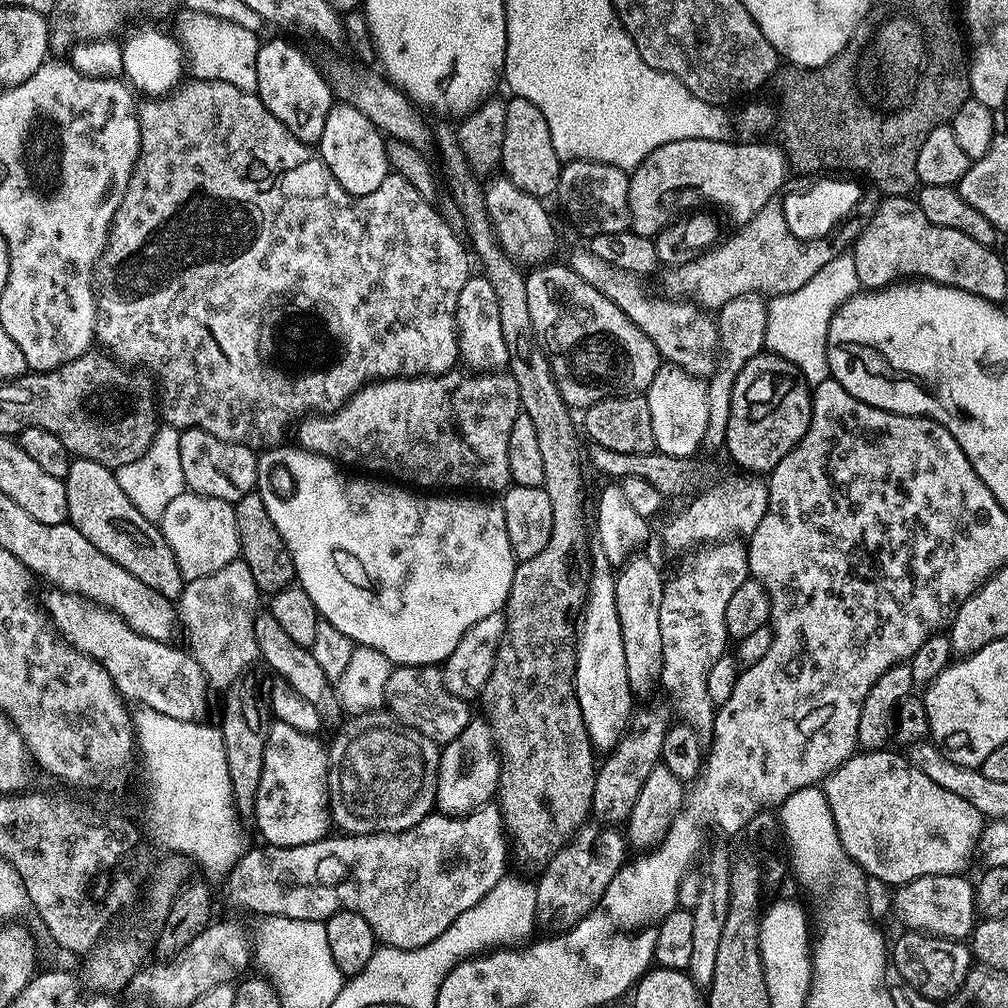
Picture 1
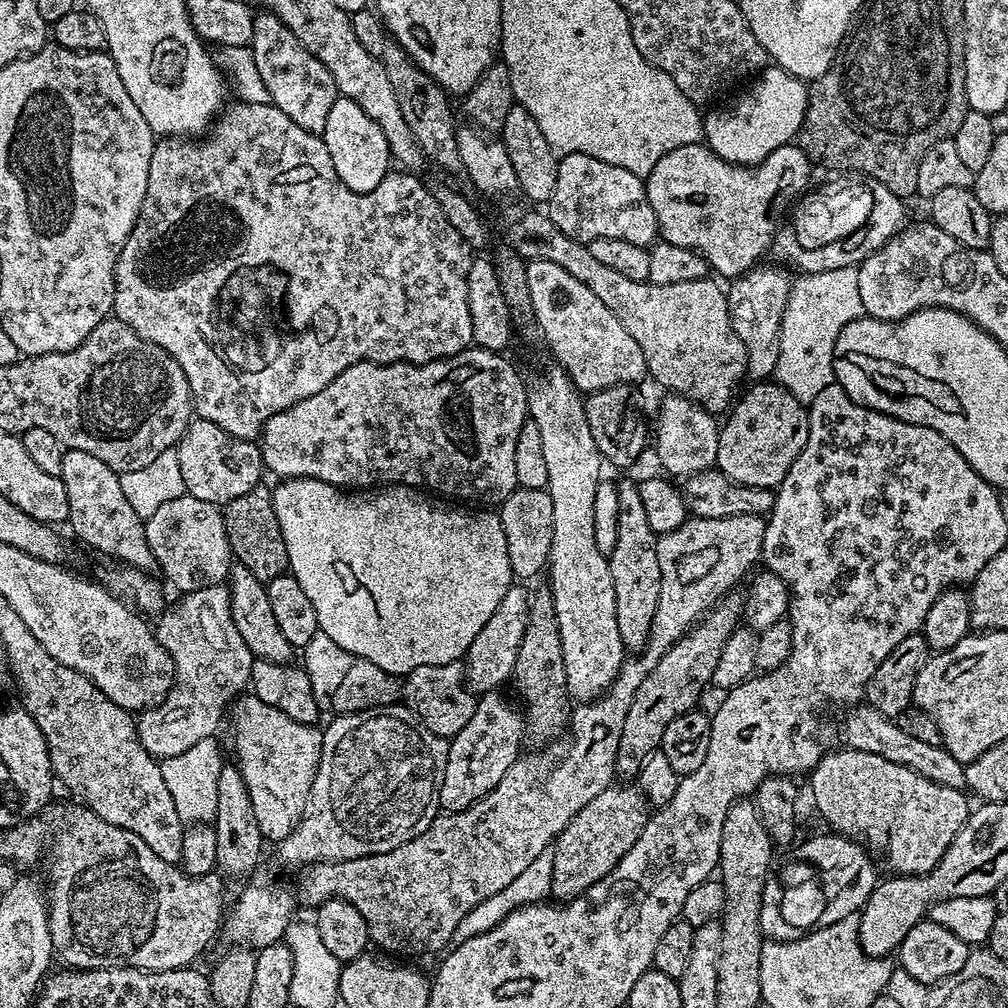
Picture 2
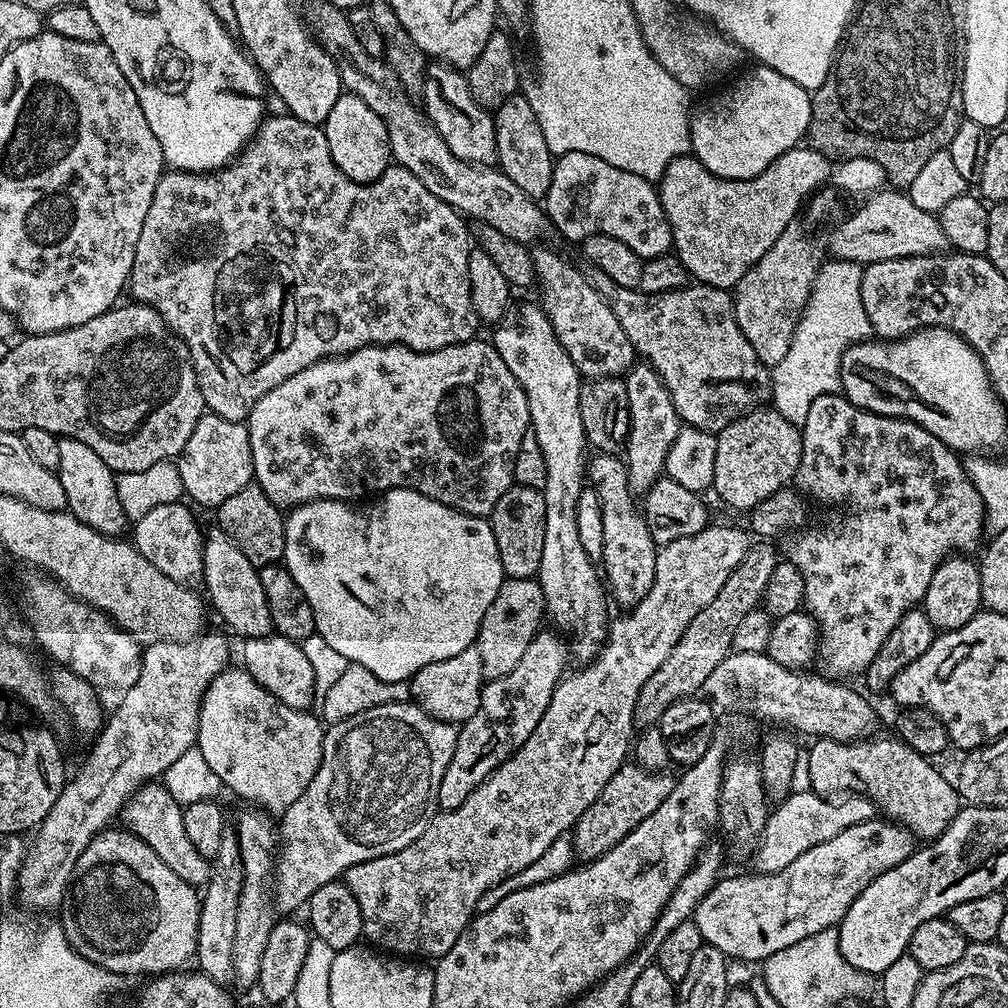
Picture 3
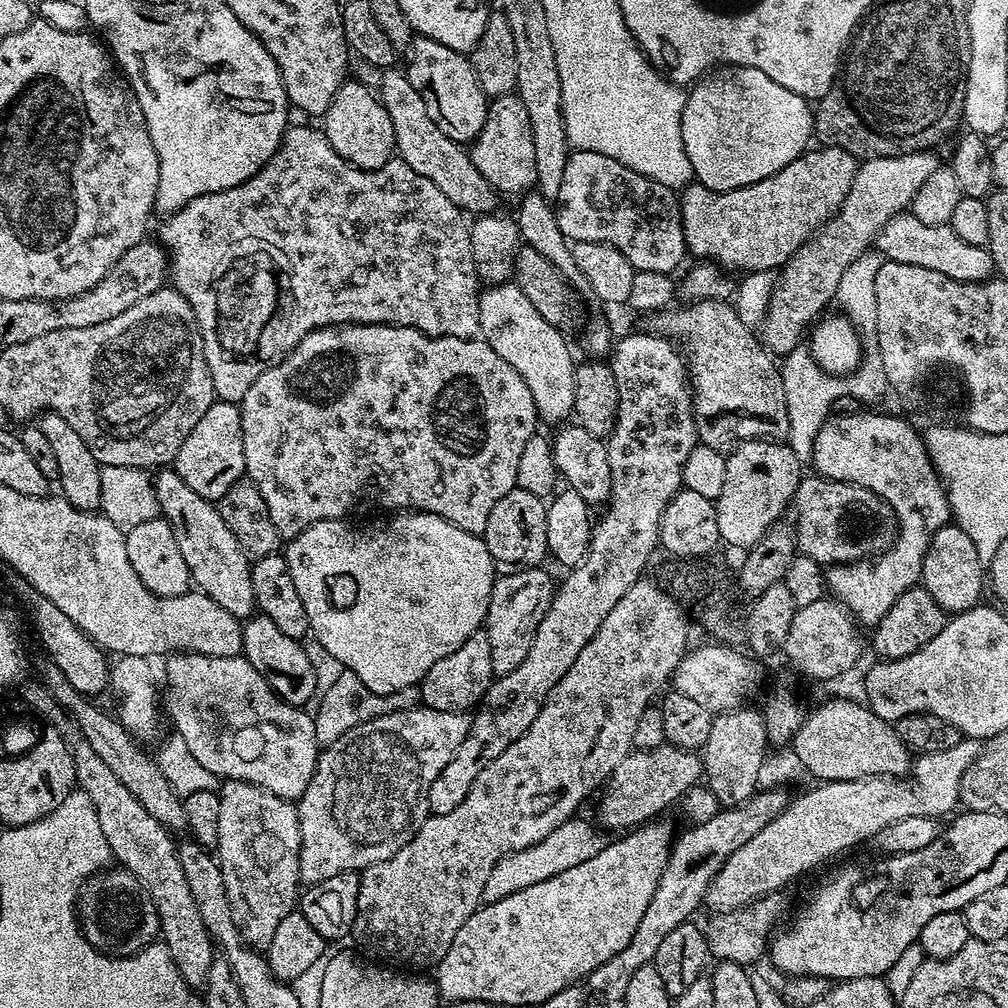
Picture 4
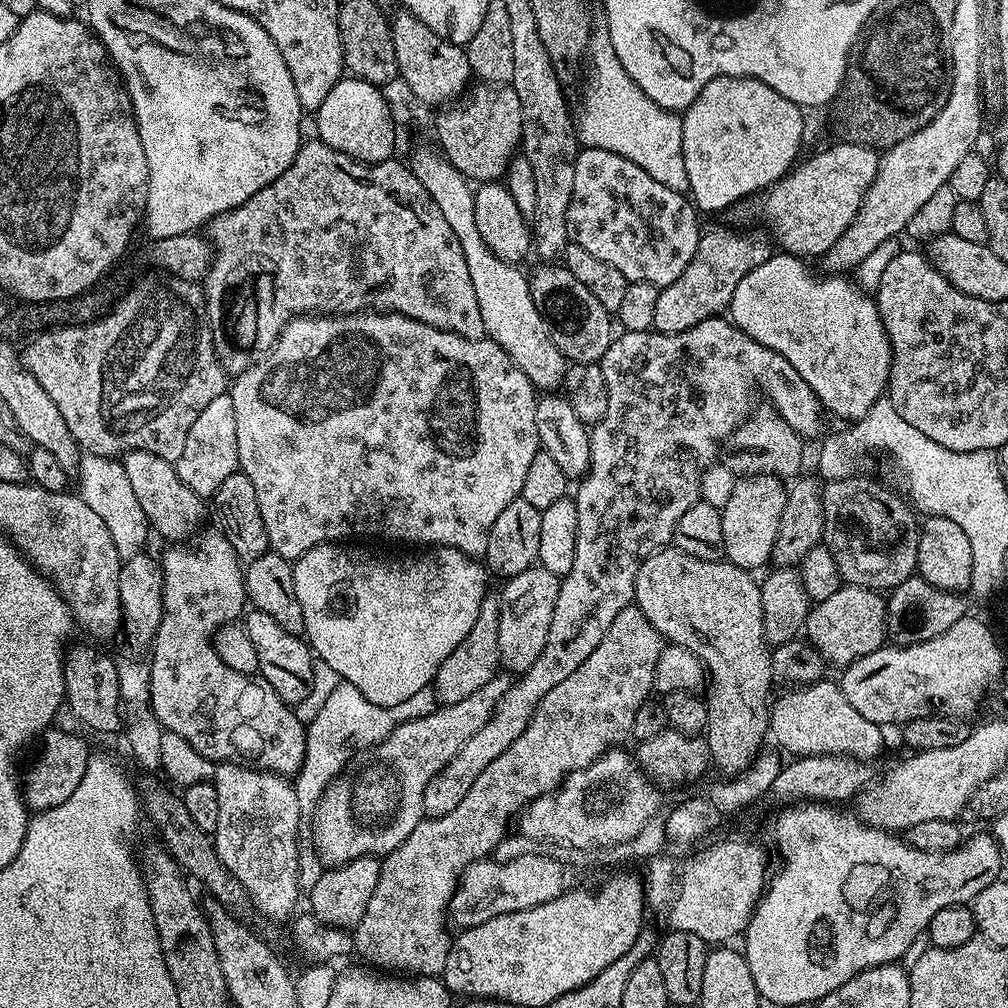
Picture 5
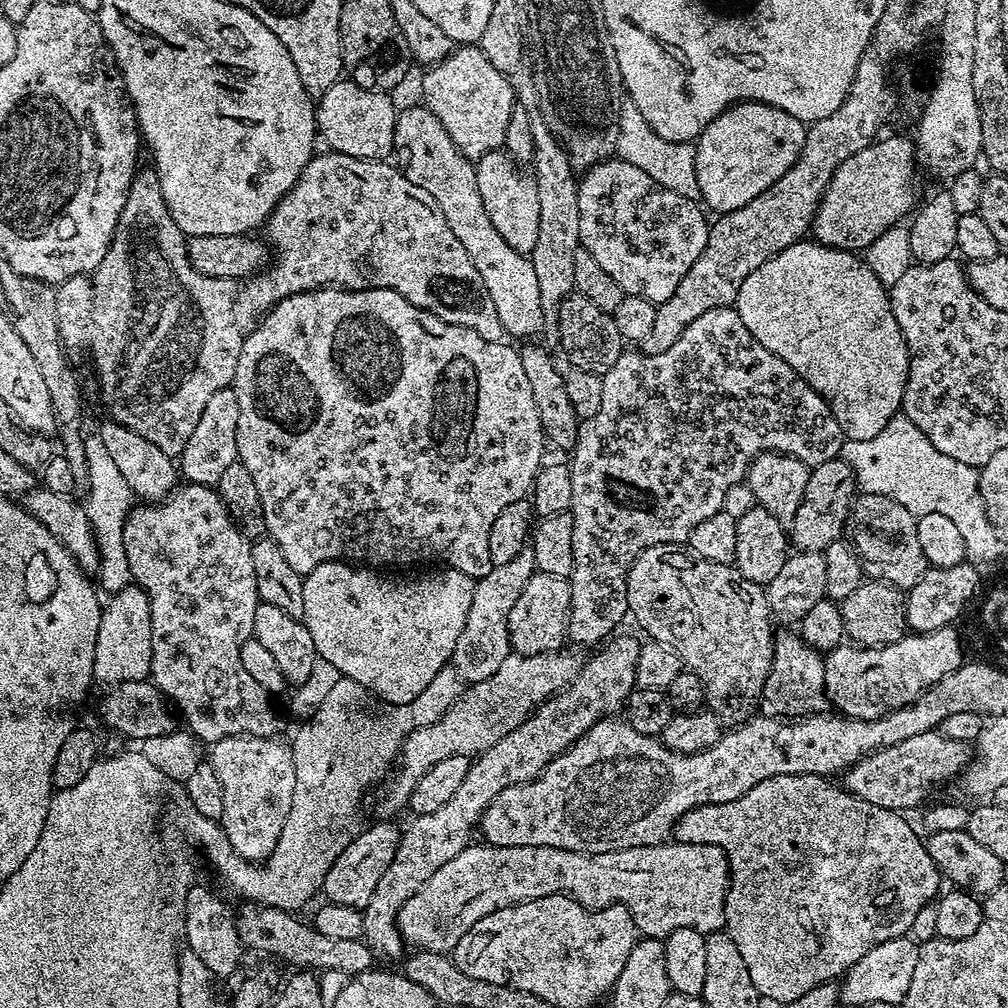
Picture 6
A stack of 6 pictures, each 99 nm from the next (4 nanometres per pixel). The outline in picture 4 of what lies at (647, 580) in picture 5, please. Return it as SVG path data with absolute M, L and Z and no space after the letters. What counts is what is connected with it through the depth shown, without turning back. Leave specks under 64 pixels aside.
M752 706L735 708L729 712L719 713L710 726L710 738L706 738L702 749L702 776L706 787L712 791L720 806L739 808L747 804L750 797L755 796L759 789L758 770L761 769L770 745L767 740L763 711L752 709Z

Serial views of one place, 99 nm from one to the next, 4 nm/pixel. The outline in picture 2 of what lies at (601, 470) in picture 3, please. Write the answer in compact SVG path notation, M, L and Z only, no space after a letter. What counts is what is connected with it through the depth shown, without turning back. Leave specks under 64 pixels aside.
M621 479L618 484L618 538L614 550L608 556L608 565L610 578L614 582L614 614L618 618L618 634L622 634L622 642L628 650L640 650L647 645L648 636L652 632L654 610L658 610L662 574L658 570L657 539L657 533L650 530L650 522L646 522L646 510L642 507L639 487Z

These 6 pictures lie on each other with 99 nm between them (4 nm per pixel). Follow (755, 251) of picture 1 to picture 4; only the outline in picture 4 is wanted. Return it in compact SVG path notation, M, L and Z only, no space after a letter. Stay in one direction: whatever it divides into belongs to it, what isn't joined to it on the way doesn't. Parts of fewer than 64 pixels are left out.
M910 210L899 212L876 236L875 251L885 260L906 262L909 268L925 268L938 270L942 276L954 278L958 284L979 284L989 279L988 275L996 272L996 263L992 260L987 247L970 246L970 242L962 242L958 234L947 224L926 226L926 222L914 218Z

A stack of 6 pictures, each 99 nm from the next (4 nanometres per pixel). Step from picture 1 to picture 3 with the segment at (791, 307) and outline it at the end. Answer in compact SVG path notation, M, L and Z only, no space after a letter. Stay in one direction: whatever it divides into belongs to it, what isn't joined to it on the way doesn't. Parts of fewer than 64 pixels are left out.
M825 259L821 263L814 286L810 290L810 298L806 302L804 312L794 330L794 338L790 338L790 350L775 361L771 369L772 398L771 407L786 418L786 422L803 426L806 414L810 414L810 406L814 406L814 398L831 396L841 391L840 363L842 354L852 344L863 344L873 335L870 318L866 314L866 306L862 306L862 274L864 268L854 262L845 260Z

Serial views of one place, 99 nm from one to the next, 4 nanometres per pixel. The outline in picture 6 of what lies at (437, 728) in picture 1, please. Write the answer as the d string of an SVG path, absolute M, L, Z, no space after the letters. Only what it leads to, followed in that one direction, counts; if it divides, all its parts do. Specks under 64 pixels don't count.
M531 546L524 547L514 558L514 562L495 565L484 576L479 577L474 584L474 598L470 602L470 614L466 614L466 626L458 637L458 646L454 646L454 654L450 667L456 673L457 679L465 685L486 682L502 662L510 655L508 642L508 618L510 606L522 592L522 586L536 571L534 550Z

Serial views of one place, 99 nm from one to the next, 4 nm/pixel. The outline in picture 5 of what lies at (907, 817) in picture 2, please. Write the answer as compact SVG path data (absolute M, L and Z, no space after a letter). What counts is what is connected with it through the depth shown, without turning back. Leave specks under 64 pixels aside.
M821 678L803 686L792 686L780 697L777 695L770 704L770 736L776 739L793 757L801 756L854 756L857 759L869 759L884 748L885 729L879 724L870 722L870 718L862 718L850 702L846 702L846 694L842 694L839 683Z

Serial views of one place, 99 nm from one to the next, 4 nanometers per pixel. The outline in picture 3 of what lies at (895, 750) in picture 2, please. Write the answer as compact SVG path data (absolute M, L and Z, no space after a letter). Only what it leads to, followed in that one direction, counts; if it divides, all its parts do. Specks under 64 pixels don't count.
M731 651L726 658L722 658L722 662L718 662L710 678L706 678L702 692L721 713L736 712L732 714L743 714L757 721L773 720L776 724L789 724L793 728L791 729L793 733L805 732L806 735L812 736L811 738L851 742L871 737L875 733L872 731L876 728L876 712L872 709L871 702L867 700L869 699L867 695L859 696L854 689L844 685L847 683L839 679L829 678L824 674L811 676L810 673L808 670L793 670L786 666L778 666L778 662L774 662L774 658L770 658L767 651Z

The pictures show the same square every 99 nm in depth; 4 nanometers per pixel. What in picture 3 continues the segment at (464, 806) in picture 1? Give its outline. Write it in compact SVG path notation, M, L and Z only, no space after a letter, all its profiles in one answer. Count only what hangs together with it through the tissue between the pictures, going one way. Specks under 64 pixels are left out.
M537 632L530 646L526 646L526 654L522 654L518 666L514 666L510 674L485 683L474 718L459 725L456 733L454 754L450 758L450 766L446 766L446 774L442 774L436 795L439 811L449 812L462 806L479 784L491 772L498 770L498 766L502 766L502 762L506 762L506 758L510 758L522 742L530 738L530 734L534 734L534 726L542 722L542 714L546 714L546 706L550 706L552 692L565 675L564 667L570 661L570 648L565 637L552 632Z

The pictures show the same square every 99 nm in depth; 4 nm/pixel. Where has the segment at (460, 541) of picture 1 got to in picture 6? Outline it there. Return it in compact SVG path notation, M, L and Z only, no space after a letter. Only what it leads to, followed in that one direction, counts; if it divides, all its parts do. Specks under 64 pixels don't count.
M331 560L314 566L303 577L302 617L314 638L316 655L330 662L341 676L367 688L385 704L409 704L434 682L434 674L449 667L454 646L466 626L470 602L474 598L473 577L453 568L441 567L440 572L424 572L421 576L379 576L379 571L352 562Z

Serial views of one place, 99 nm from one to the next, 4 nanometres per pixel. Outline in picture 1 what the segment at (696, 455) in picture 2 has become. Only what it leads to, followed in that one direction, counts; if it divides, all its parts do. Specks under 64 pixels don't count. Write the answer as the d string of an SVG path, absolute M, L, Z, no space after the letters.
M661 366L654 374L654 382L650 382L648 391L648 405L650 406L650 422L654 422L655 451L661 456L678 456L692 458L701 447L705 447L710 422L710 406L708 405L707 387L697 377L689 376L680 368Z

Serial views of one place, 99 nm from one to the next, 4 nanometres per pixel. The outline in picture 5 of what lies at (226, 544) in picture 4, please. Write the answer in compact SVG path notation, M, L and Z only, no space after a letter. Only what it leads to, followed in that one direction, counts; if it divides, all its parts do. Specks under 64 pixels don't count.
M134 450L124 453L122 463L126 476L130 478L130 486L142 505L149 525L155 531L157 528L162 535L172 536L168 538L184 538L201 527L205 501L194 490L190 490L182 478L178 478L173 461L158 458L158 454L146 450Z

